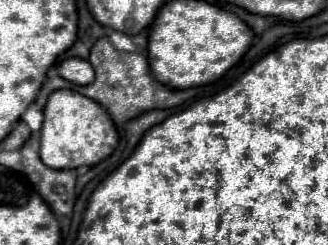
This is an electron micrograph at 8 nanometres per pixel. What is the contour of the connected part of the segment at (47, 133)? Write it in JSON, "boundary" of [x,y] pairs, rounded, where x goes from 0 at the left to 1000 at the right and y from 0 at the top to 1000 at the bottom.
{"boundary":[[[223,363],[162,371],[131,461],[137,494],[125,518],[122,641],[155,690],[229,690],[247,673],[296,673],[302,657],[332,641],[357,600],[363,551],[326,453],[284,404]]]}

